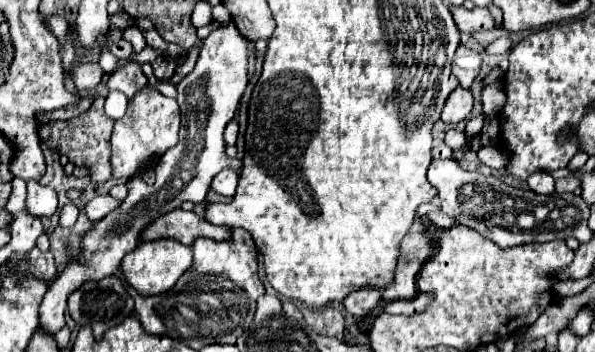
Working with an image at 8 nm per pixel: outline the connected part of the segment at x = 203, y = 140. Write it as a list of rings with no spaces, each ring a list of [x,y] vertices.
[[[221,24],[221,28],[213,30],[205,40],[199,52],[197,64],[191,74],[187,74],[177,84],[177,102],[181,106],[181,130],[179,142],[167,154],[163,154],[155,166],[157,182],[153,186],[133,186],[133,178],[127,182],[129,194],[105,218],[95,222],[81,238],[79,254],[65,266],[65,270],[49,284],[49,290],[41,302],[41,328],[49,334],[59,332],[65,326],[65,308],[67,296],[75,292],[89,280],[101,280],[113,276],[125,254],[129,254],[137,244],[141,244],[143,230],[159,216],[169,214],[179,208],[183,202],[191,200],[199,204],[207,198],[211,180],[219,170],[243,170],[243,162],[239,158],[229,158],[225,154],[225,138],[223,130],[227,122],[233,120],[237,104],[247,86],[247,40],[239,34],[239,30],[229,24]]]

